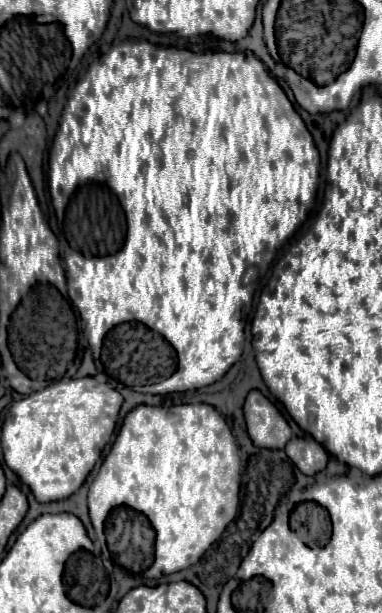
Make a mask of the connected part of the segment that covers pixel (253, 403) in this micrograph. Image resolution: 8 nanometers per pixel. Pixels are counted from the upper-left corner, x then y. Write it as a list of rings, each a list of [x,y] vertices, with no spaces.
[[[251,391],[243,405],[247,433],[255,447],[283,449],[291,439],[291,427],[279,409],[259,391]]]

